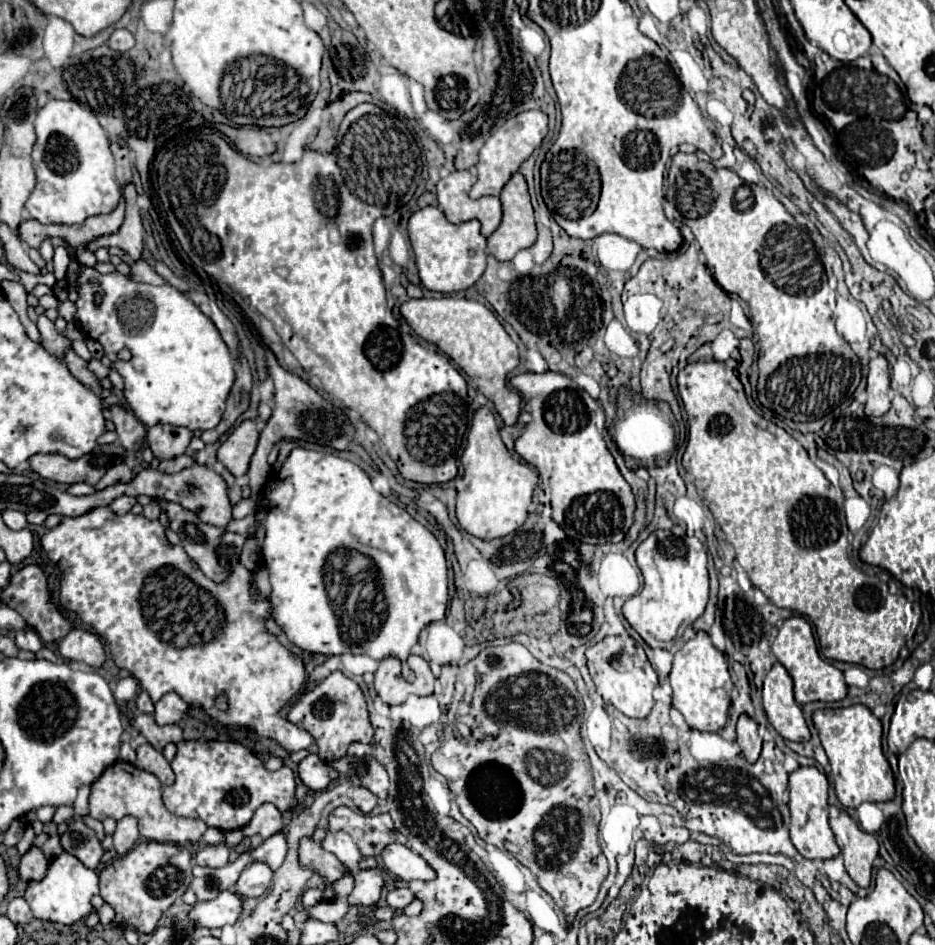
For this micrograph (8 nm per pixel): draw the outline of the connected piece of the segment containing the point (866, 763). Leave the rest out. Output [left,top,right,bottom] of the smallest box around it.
[813,704,895,808]

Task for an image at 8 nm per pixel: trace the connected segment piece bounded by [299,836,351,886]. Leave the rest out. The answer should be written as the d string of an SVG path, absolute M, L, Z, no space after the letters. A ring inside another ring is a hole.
M305 836L301 840L301 844L299 844L299 860L301 860L303 868L309 868L309 870L317 872L325 886L333 886L337 880L351 874L345 868L345 864L341 864L337 860L337 856L333 856L331 852L325 852L321 842L313 840L313 836Z

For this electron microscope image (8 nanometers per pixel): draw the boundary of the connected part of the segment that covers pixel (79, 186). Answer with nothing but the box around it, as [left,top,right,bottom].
[27,100,121,224]

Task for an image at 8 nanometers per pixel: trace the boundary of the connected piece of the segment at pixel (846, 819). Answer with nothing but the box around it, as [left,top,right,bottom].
[829,812,879,888]

